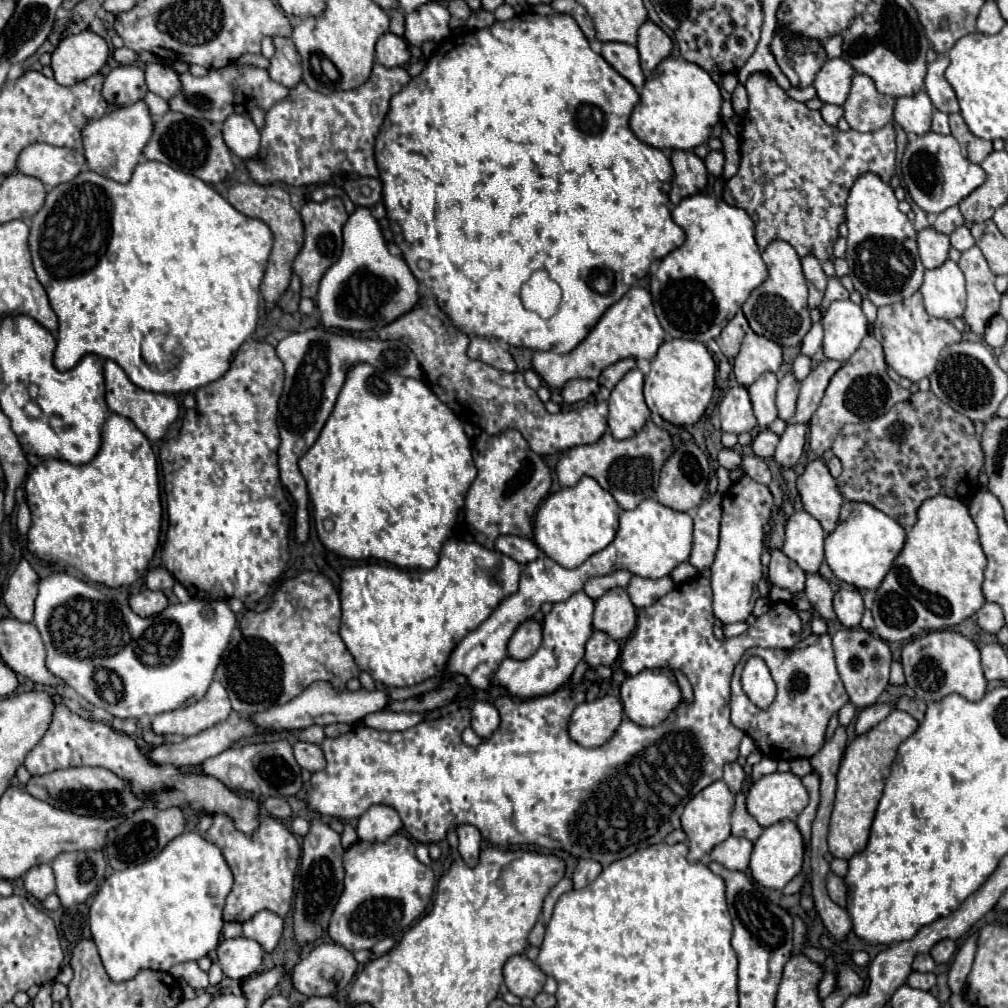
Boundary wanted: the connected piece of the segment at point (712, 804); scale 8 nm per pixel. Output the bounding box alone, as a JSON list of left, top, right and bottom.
[682,780,734,862]

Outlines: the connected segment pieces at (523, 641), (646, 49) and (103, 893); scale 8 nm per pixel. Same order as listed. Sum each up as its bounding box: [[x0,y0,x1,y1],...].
[[508,620,542,658],[636,20,672,74],[90,832,232,982]]

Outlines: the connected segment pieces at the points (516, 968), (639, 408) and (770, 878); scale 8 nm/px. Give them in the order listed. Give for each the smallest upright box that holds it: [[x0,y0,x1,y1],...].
[[504,954,546,998],[608,368,650,440],[750,820,804,890]]

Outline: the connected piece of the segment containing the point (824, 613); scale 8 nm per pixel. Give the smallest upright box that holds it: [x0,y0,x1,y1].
[806,574,836,622]

